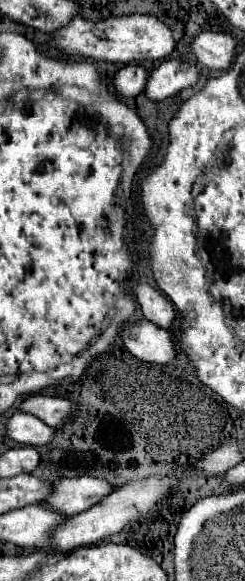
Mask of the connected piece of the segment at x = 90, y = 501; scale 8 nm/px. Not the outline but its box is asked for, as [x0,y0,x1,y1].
[47,475,115,515]

